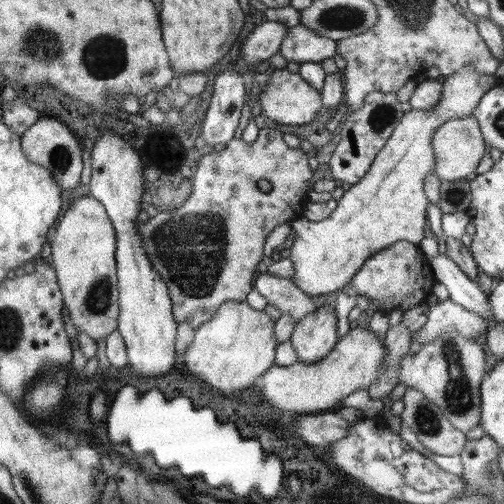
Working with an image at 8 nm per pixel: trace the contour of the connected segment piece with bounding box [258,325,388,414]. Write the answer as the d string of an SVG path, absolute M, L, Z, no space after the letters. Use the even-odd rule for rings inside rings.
M353 325L342 340L334 345L326 357L318 363L304 364L297 361L291 366L273 366L258 383L259 395L263 402L274 411L290 414L316 414L330 412L346 396L358 390L367 390L377 376L384 355L384 340L370 329Z

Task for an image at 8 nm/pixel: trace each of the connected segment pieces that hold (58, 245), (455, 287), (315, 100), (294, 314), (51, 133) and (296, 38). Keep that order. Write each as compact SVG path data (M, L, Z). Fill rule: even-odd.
M89 194L74 197L60 216L51 242L52 265L57 283L76 330L86 336L104 340L117 329L119 314L118 277L116 277L116 235L103 204Z
M438 253L432 257L429 264L437 282L446 286L449 298L464 305L466 309L482 315L488 323L494 323L494 314L488 304L488 296L482 292L476 282L472 282L460 267L448 256Z
M276 69L258 96L262 114L281 125L302 126L308 124L322 106L322 96L300 74L285 69Z
M270 272L260 273L254 281L254 288L266 298L268 304L276 306L282 314L288 314L296 323L317 310L310 296L304 294L292 280L272 276Z
M42 116L20 137L26 160L42 166L63 190L78 191L83 170L81 142L58 118Z
M298 24L287 30L279 50L287 62L320 63L326 58L334 58L336 41L312 33L308 28Z

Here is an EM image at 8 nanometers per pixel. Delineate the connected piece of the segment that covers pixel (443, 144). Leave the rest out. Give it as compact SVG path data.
M473 115L452 118L436 128L432 137L434 148L434 169L440 180L452 182L452 180L465 179L469 174L476 171L481 158L484 156L486 142L482 138L480 126Z

